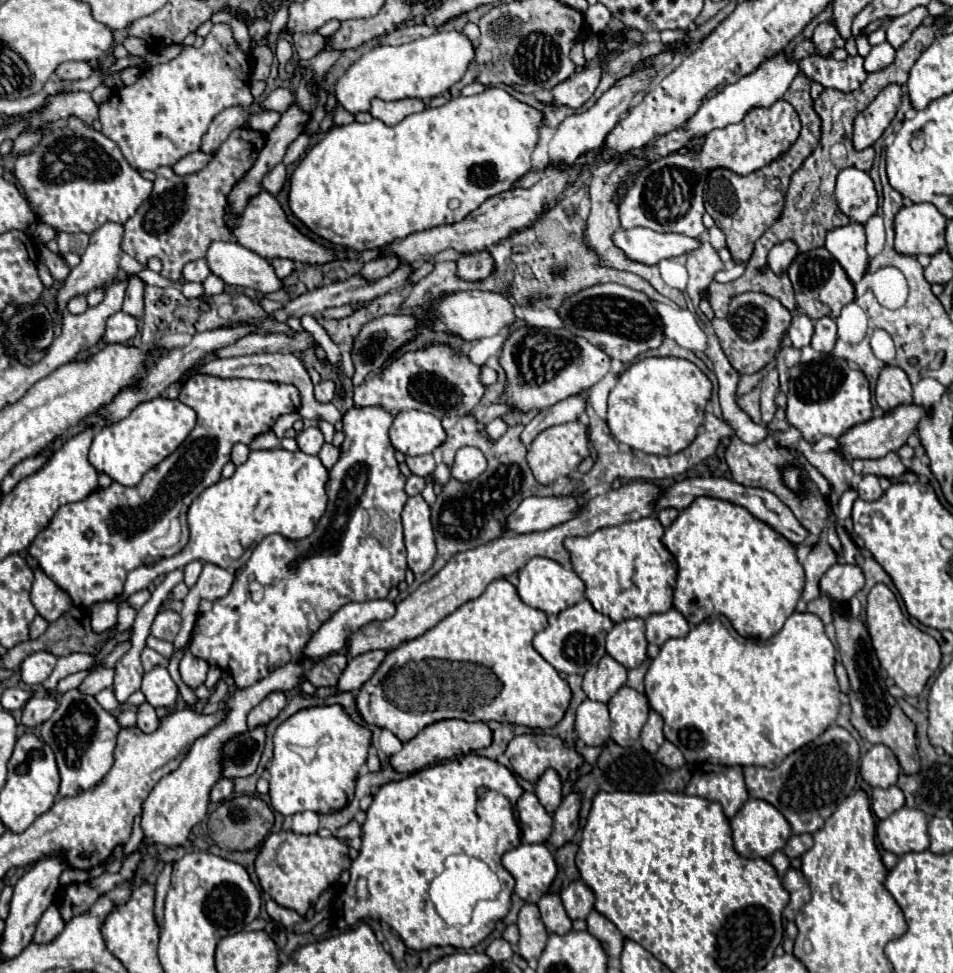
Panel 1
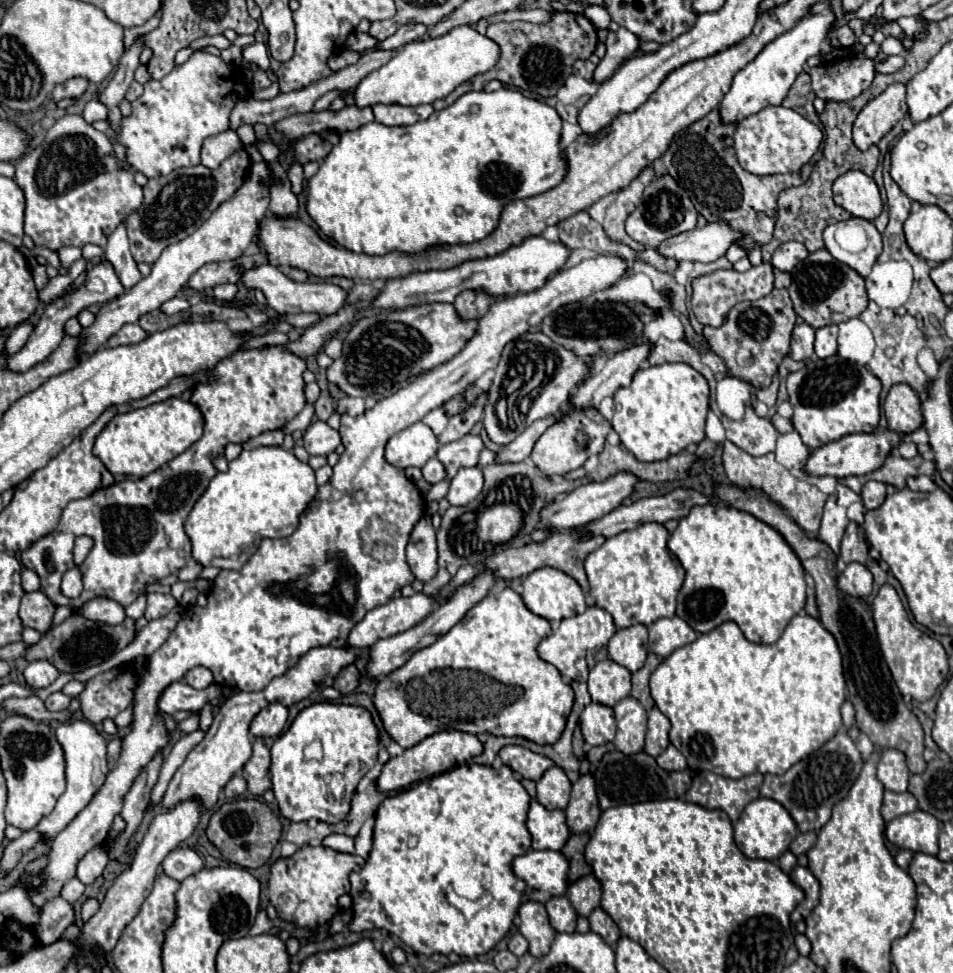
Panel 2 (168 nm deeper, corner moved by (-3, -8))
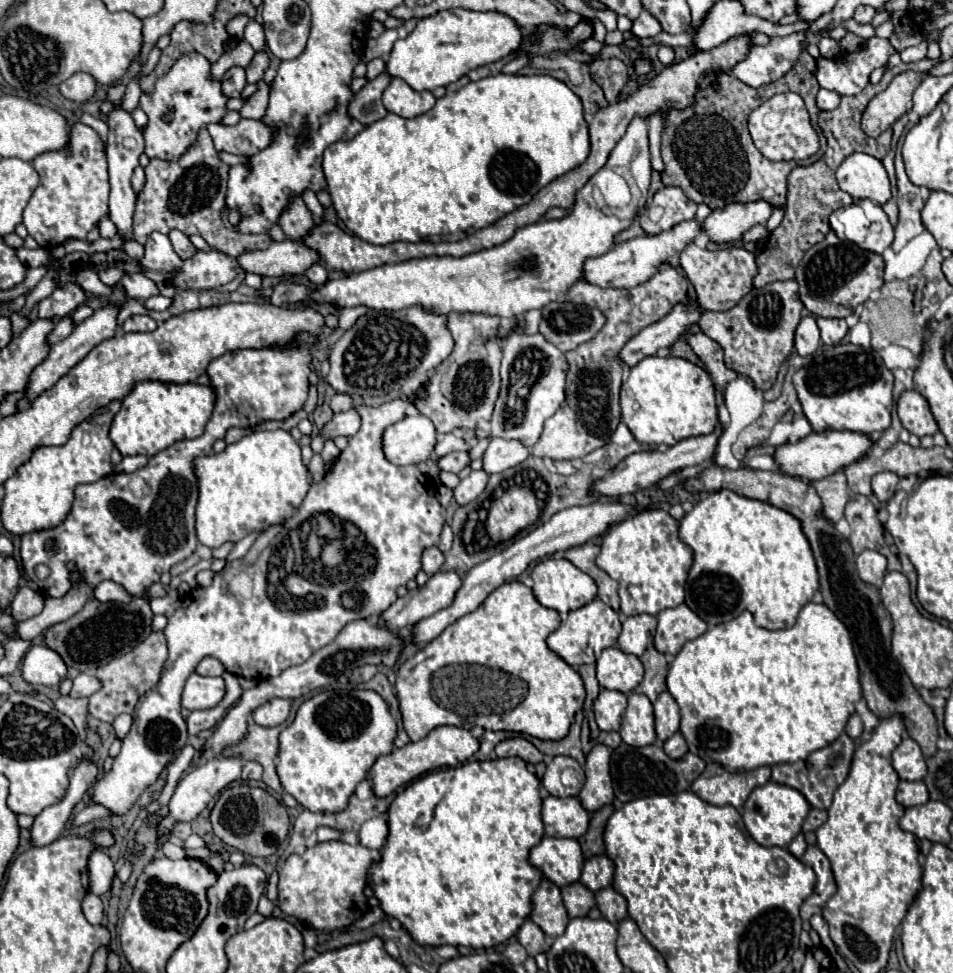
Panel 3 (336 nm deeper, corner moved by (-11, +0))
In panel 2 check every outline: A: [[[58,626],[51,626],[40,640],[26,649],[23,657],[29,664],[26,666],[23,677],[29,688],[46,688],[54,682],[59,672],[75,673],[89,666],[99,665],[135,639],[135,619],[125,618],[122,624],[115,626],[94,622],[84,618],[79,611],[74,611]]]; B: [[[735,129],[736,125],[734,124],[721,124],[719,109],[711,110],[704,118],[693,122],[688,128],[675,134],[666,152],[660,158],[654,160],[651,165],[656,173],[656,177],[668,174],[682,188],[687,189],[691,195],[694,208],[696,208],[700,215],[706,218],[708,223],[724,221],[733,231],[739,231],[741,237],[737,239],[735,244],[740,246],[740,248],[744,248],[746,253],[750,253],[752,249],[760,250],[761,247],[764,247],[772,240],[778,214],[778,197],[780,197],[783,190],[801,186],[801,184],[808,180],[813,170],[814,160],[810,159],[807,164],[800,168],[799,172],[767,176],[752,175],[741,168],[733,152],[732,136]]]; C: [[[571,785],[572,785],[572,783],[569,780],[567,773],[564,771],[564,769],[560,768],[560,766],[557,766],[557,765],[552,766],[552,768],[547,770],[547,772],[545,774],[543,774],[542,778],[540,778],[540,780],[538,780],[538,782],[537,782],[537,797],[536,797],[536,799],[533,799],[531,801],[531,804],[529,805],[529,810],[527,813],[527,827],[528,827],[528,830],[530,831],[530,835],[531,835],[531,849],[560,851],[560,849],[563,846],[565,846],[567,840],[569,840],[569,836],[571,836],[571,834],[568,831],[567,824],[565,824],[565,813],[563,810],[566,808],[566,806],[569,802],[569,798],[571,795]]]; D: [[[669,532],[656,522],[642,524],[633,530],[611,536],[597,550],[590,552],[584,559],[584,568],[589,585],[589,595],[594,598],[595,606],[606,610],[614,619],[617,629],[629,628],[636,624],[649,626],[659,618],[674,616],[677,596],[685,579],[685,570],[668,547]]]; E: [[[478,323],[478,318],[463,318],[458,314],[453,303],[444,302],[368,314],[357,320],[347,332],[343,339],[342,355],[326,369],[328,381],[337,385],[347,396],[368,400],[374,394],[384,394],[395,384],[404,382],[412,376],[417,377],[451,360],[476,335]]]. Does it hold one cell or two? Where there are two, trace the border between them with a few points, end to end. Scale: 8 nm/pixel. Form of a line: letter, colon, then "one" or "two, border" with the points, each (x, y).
A: two, border (29, 662), (35, 659), (46, 659), (59, 671)
B: one
C: two, border (536, 798), (547, 809), (562, 810)
D: one
E: one

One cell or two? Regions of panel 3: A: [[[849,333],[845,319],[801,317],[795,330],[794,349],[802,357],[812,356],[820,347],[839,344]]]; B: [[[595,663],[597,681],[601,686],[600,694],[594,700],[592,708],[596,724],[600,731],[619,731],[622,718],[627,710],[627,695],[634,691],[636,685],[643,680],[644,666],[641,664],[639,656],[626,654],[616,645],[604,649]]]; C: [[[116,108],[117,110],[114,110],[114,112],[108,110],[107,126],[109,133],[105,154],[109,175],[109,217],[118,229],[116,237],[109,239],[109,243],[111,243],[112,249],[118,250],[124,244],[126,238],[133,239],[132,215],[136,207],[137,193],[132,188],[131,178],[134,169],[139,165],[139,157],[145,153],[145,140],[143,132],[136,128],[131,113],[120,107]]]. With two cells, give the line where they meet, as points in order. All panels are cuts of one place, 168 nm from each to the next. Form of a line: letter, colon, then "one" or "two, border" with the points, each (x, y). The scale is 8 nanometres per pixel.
A: two, border (817, 317), (815, 322), (823, 344)
B: two, border (601, 688), (616, 689), (627, 694)
C: one

